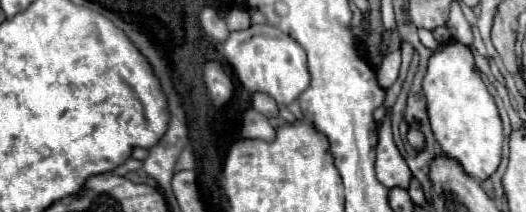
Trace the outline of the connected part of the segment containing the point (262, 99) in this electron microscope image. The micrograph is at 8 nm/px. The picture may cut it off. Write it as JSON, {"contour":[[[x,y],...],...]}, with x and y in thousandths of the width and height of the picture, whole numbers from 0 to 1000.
{"contour":[[[483,443],[479,453],[479,509],[498,528],[506,557],[525,557],[532,528],[529,491],[510,443]]]}

